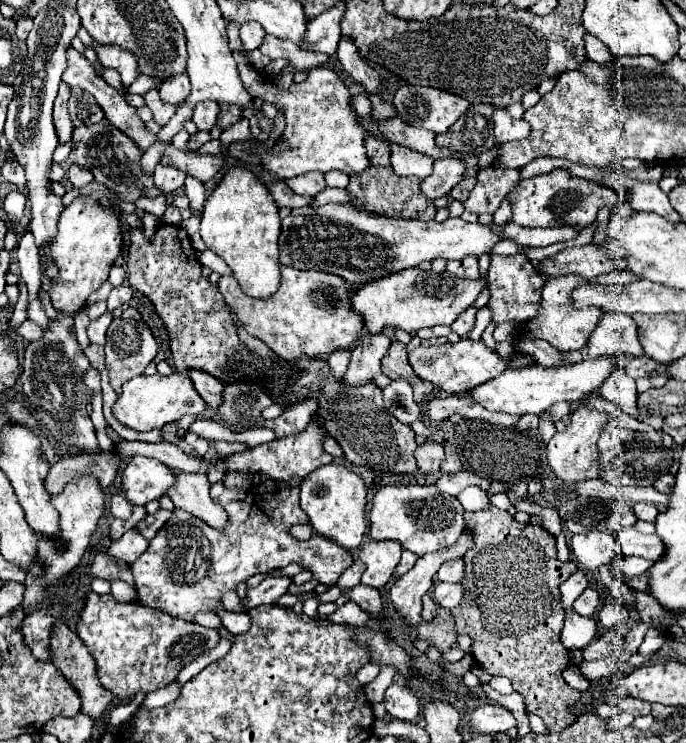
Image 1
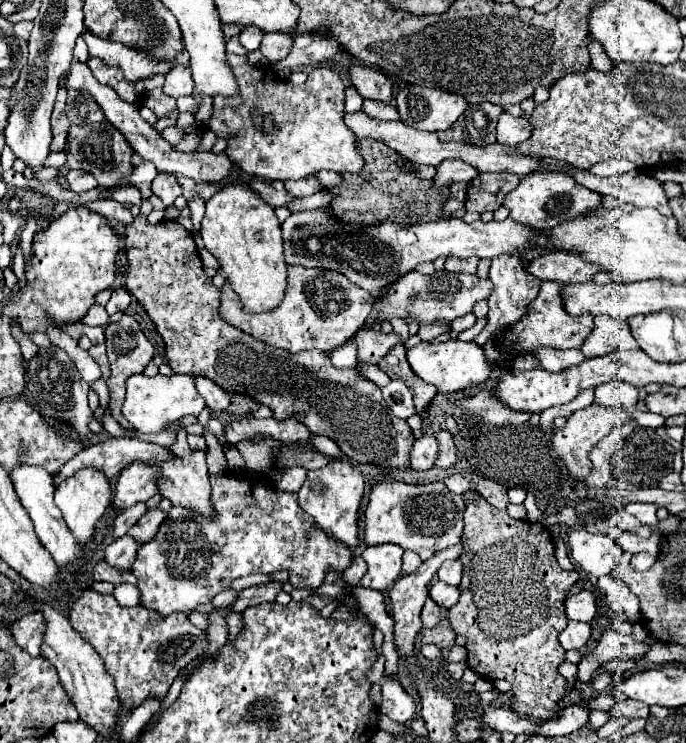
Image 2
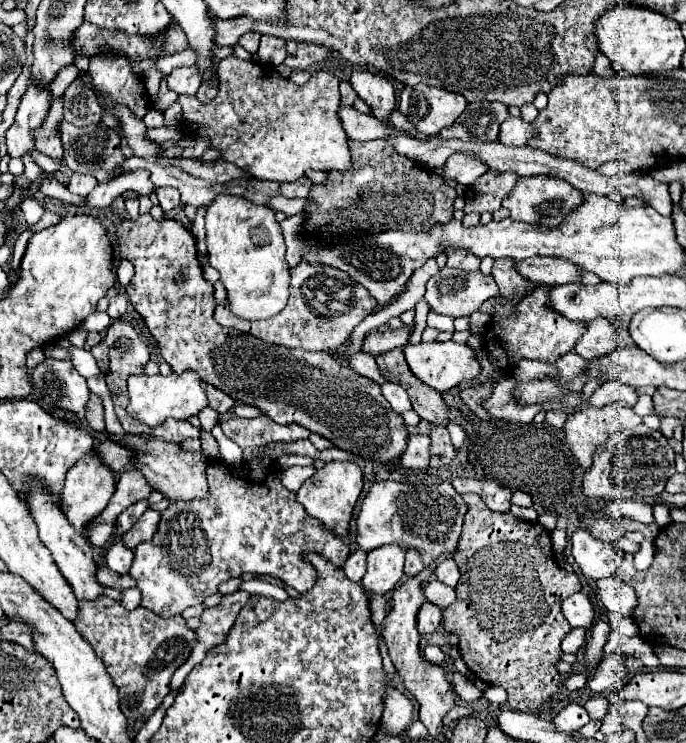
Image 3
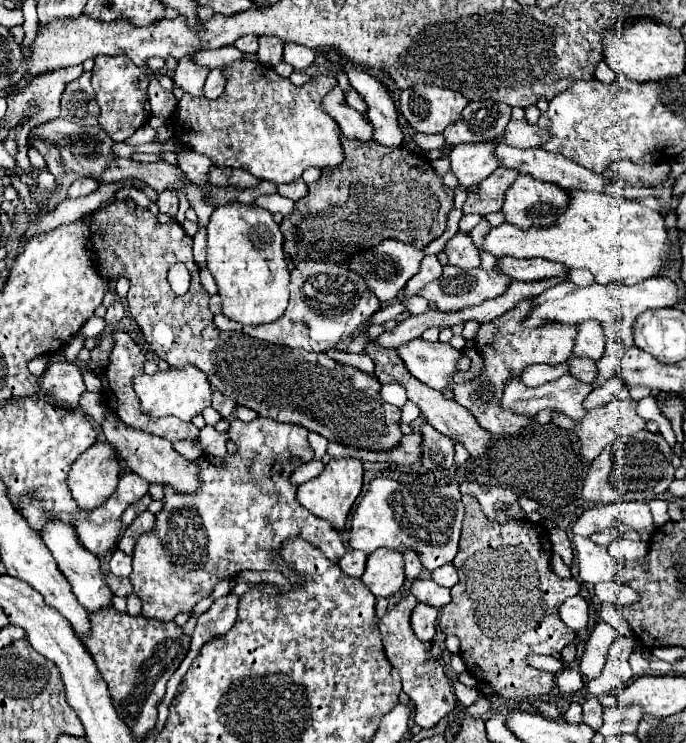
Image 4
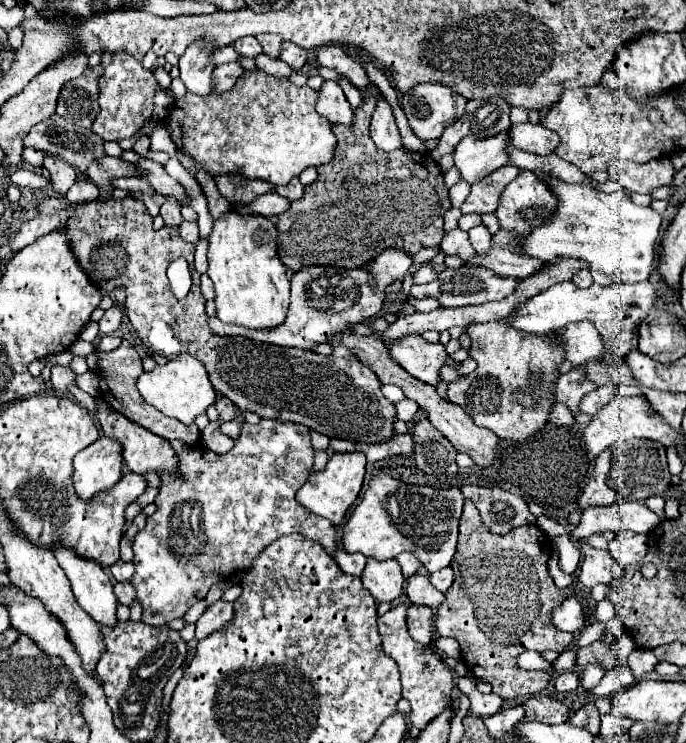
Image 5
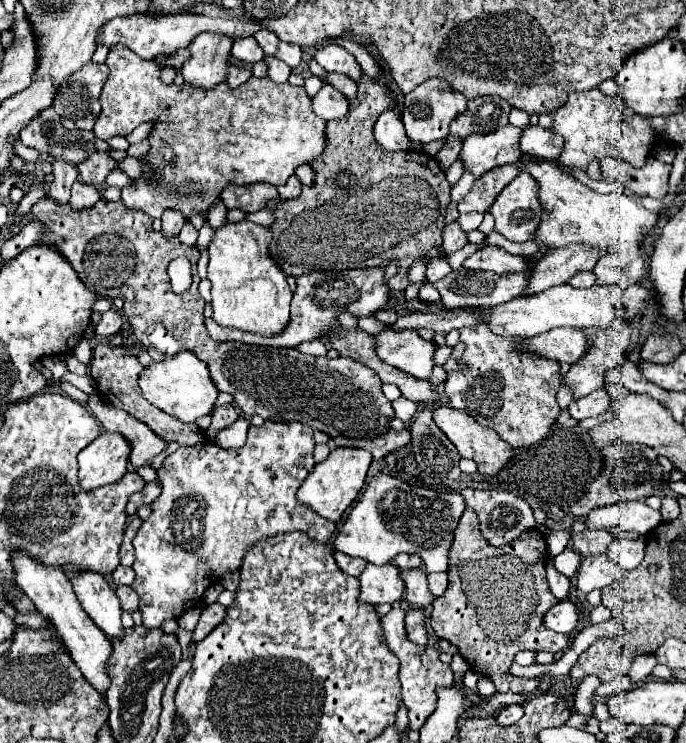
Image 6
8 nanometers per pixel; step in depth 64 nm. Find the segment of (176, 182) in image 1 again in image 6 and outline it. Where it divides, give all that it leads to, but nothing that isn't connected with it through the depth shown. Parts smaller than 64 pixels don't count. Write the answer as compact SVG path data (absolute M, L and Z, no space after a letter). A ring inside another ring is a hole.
M164 212L164 216L162 216L162 232L166 234L166 238L178 236L182 226L184 226L184 218L178 212Z

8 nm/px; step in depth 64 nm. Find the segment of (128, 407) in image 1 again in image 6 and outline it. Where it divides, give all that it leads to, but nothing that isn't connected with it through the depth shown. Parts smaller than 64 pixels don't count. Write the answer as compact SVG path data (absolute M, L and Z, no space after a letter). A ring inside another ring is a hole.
M182 350L176 356L164 358L162 362L150 362L140 372L138 386L142 390L142 396L152 406L160 408L170 416L176 416L182 422L194 422L196 418L210 414L218 398L218 388L212 384L206 364L188 350Z

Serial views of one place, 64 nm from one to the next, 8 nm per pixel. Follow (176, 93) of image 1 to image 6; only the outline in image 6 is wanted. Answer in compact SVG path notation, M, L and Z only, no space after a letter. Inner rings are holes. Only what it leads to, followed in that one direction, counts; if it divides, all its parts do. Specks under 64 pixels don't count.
M216 32L198 34L196 40L192 40L192 44L190 44L192 58L188 62L184 62L184 66L182 66L184 80L188 84L192 84L194 88L214 88L218 82L224 82L228 78L228 62L230 62L232 42L234 42L234 38L216 34Z

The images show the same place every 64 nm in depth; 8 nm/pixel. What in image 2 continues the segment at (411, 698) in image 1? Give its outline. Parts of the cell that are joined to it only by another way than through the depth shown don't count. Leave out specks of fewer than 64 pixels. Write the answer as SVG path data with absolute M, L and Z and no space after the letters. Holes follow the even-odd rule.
M380 656L380 660L374 664L374 668L368 672L368 676L374 684L380 684L380 688L382 688L382 696L384 696L382 714L386 714L394 722L406 726L414 720L416 702L410 694L406 694L406 690L400 686L398 680L382 678L382 660L384 660L384 656Z

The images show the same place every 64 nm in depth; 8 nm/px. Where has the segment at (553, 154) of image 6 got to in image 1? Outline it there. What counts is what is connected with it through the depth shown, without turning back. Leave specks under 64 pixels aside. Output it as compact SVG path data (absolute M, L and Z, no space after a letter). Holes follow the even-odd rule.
M498 108L494 112L494 134L498 144L522 140L524 136L530 134L530 124L524 120L516 120L504 108Z

